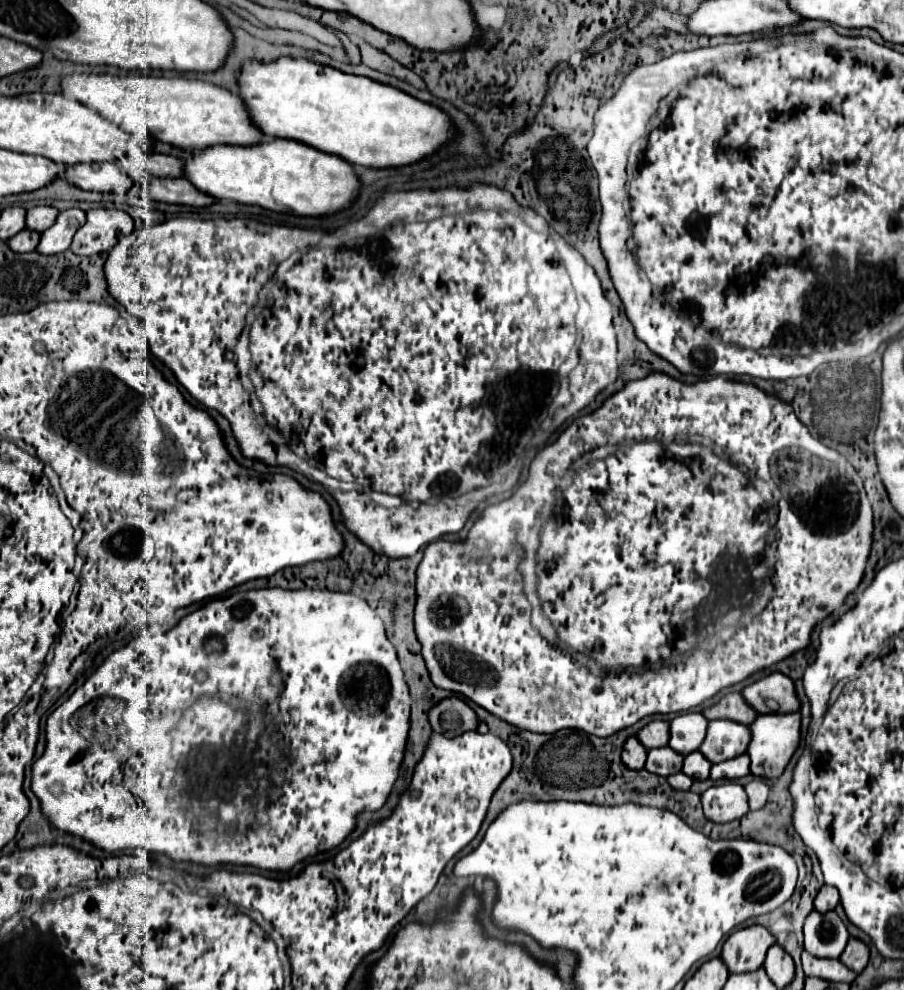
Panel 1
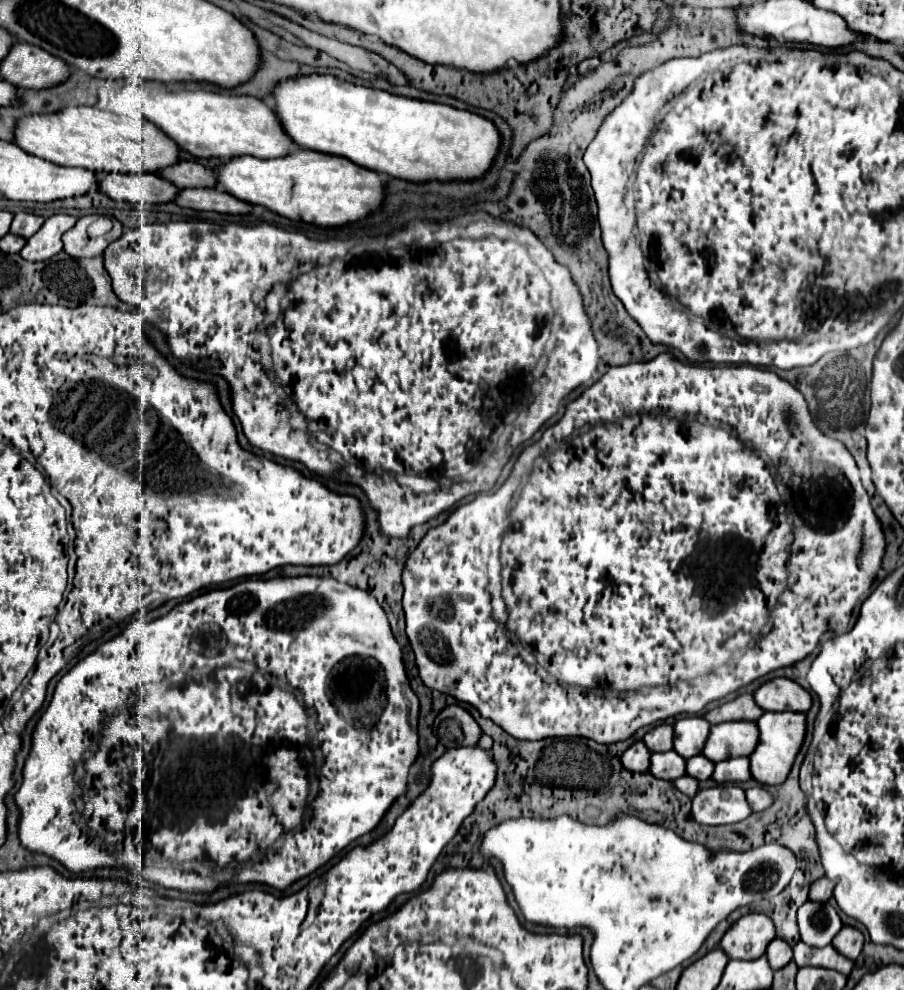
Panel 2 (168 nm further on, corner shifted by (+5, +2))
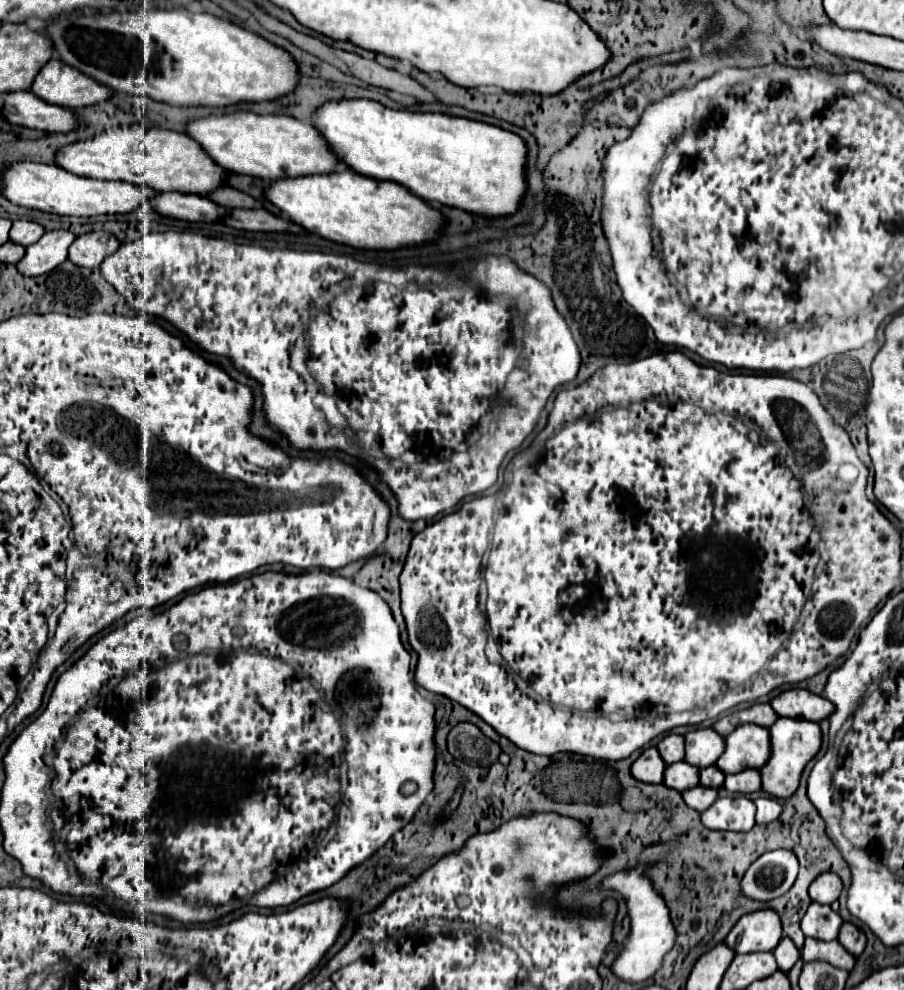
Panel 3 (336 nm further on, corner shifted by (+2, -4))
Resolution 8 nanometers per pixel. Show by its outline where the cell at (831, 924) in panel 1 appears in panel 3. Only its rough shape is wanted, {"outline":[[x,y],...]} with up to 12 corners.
{"outline":[[813,902],[801,920],[809,938],[831,942],[839,936],[841,916]]}

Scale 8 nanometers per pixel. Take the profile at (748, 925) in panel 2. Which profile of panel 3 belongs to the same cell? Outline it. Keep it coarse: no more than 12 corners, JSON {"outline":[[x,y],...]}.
{"outline":[[773,910],[741,916],[725,944],[737,954],[771,952],[781,940]]}

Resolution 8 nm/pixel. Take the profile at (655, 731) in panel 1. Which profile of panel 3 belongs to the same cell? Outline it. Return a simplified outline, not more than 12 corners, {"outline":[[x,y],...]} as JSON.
{"outline":[[679,734],[665,736],[657,750],[667,764],[683,760],[685,744]]}

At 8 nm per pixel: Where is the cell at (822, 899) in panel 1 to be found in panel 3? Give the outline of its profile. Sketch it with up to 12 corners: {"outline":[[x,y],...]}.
{"outline":[[825,872],[809,886],[813,902],[833,904],[841,896],[839,876]]}

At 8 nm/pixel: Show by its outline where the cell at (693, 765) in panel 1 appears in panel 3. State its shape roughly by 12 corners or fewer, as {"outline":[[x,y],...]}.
{"outline":[[707,766],[701,774],[701,786],[719,788],[725,774],[717,766]]}

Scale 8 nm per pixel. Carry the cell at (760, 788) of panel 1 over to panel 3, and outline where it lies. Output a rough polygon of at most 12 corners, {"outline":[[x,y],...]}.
{"outline":[[757,798],[757,824],[773,822],[781,814],[775,798]]}

